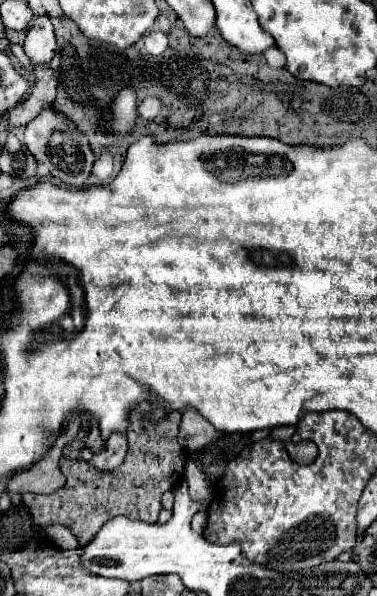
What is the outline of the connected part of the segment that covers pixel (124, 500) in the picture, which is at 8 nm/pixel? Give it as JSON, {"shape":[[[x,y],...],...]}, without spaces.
{"shape":[[[143,406],[131,416],[131,426],[127,432],[129,450],[125,462],[119,468],[111,472],[99,472],[83,460],[63,458],[61,470],[67,482],[61,490],[55,490],[53,494],[23,494],[23,502],[37,526],[47,528],[53,524],[63,524],[77,536],[79,546],[85,546],[113,516],[157,522],[161,512],[161,494],[173,490],[177,482],[183,480],[185,456],[177,444],[177,424],[167,424],[161,428],[161,422],[141,422],[141,412],[145,412]]]}

